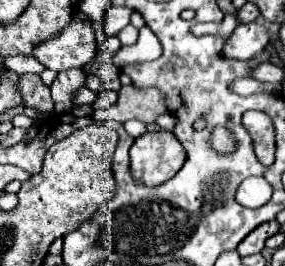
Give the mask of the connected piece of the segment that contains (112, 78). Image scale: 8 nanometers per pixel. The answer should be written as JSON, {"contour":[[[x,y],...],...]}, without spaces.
{"contour":[[[109,64],[109,66],[105,66],[105,68],[99,68],[95,74],[103,78],[105,88],[113,88],[113,90],[119,92],[119,88],[121,88],[121,82],[119,82],[119,70],[117,70],[113,64]]]}

